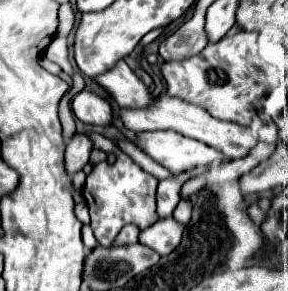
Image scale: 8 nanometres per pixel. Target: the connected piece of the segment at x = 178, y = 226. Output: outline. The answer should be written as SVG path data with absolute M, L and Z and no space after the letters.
M166 217L140 231L140 243L152 247L160 255L168 255L180 245L184 229L184 223L178 223L174 217Z

